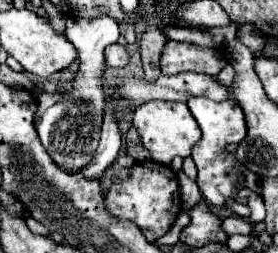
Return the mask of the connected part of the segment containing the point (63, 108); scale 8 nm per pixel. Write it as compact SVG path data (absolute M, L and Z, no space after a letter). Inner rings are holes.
M111 17L99 19L81 19L73 21L67 19L65 37L77 47L79 51L79 71L75 73L73 87L67 93L41 93L39 109L35 113L35 127L39 139L51 159L67 173L79 173L81 165L89 165L93 161L93 153L97 151L99 137L101 137L101 121L105 109L105 93L103 93L103 75L105 75L105 47L119 41L119 23ZM63 101L79 101L83 105L63 105Z

